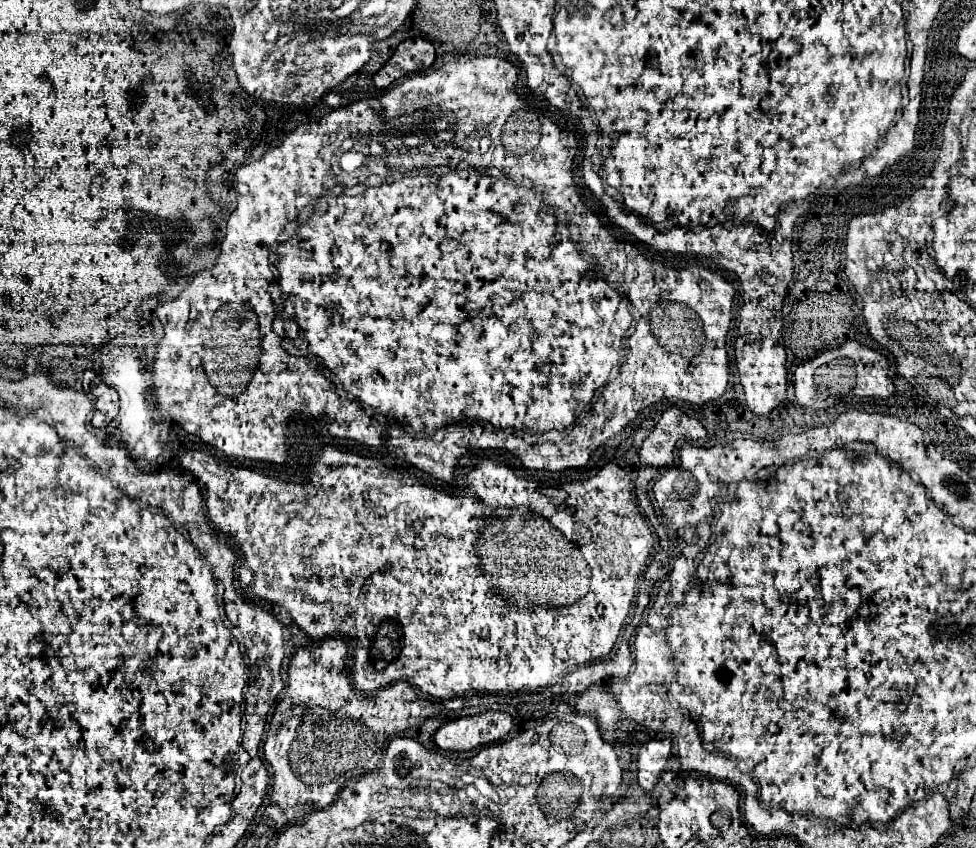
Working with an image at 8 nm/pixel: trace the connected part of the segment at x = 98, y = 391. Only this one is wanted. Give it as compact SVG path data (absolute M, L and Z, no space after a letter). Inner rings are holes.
M86 369L82 379L82 386L93 397L95 415L93 415L93 427L107 427L109 421L117 415L119 409L119 397L117 391L109 385L105 385L95 373Z

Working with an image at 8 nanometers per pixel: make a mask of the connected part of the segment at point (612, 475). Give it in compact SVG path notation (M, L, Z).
M323 447L319 461L306 470L308 483L287 483L277 477L259 475L251 469L223 463L203 451L189 451L181 455L181 465L189 469L199 481L207 487L207 515L211 517L217 531L227 537L237 539L243 549L245 561L239 567L239 583L249 585L249 597L267 599L273 605L285 609L295 623L313 639L321 641L325 637L341 635L353 641L355 647L355 663L353 663L353 678L351 683L359 691L379 691L383 687L393 685L393 681L407 681L419 691L439 699L453 699L463 693L517 693L517 691L537 691L549 687L561 679L565 671L573 671L579 665L591 663L595 659L605 659L617 637L621 635L621 627L625 617L629 615L631 599L635 595L635 585L641 567L647 563L647 557L653 549L653 535L639 511L639 505L631 497L631 479L629 475L615 463L605 465L595 477L589 481L575 483L575 509L563 505L563 509L555 507L545 489L535 481L525 481L515 477L515 473L493 461L479 461L473 473L467 479L473 479L473 491L481 487L481 499L473 497L475 493L467 491L467 495L445 495L435 489L427 489L419 483L411 484L411 479L389 468L378 460L369 457L359 457L351 453L337 451L335 447Z

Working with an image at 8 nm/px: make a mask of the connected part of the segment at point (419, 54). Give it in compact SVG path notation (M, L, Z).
M407 39L397 47L393 57L379 69L373 81L377 87L389 87L405 75L427 69L433 61L435 61L433 43L425 39Z

